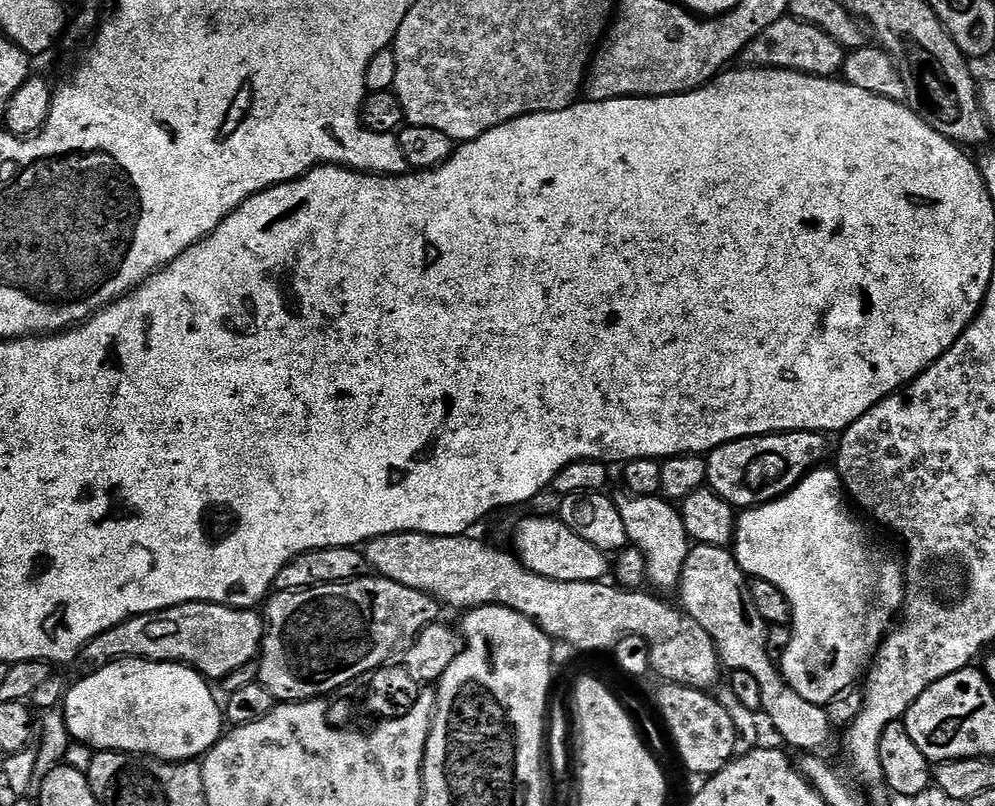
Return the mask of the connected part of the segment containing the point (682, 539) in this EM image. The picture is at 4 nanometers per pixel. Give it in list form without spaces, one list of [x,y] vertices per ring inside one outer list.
[[[628,494],[625,497],[624,501],[619,501],[618,507],[622,514],[622,522],[626,522],[629,545],[637,548],[646,558],[648,584],[653,589],[675,589],[682,578],[682,570],[686,566],[686,558],[690,551],[688,531],[682,522],[677,505],[660,496]]]

